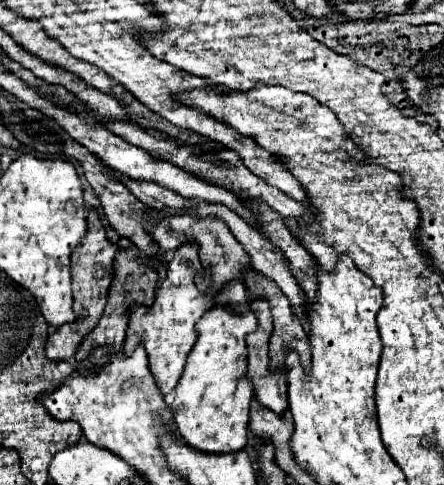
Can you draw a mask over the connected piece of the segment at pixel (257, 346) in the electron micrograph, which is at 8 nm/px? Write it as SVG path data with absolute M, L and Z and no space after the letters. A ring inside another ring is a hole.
M265 297L251 299L251 311L255 313L259 325L257 325L257 329L253 333L249 333L245 337L247 347L249 347L249 377L253 381L257 401L261 405L265 405L267 409L271 409L271 411L281 415L289 407L287 405L287 377L285 377L283 369L271 369L271 365L269 365L269 337L273 333L273 319L271 319L271 309L269 309L267 299Z

